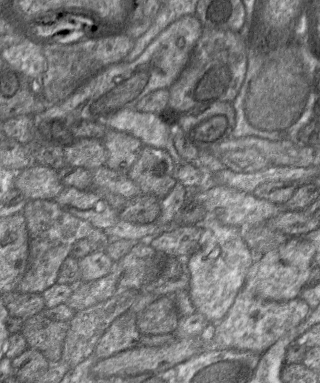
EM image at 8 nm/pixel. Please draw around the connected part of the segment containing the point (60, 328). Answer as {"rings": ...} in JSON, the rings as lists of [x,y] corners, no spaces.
{"rings":[[[37,314],[25,320],[21,334],[29,348],[40,351],[51,364],[55,364],[62,359],[68,328],[68,322],[51,320]]]}

